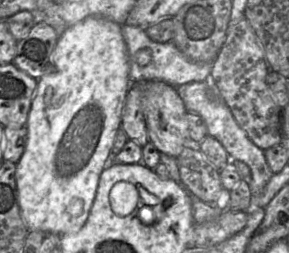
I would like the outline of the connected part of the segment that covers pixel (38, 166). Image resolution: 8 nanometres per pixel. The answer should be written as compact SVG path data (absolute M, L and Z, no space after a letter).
M90 16L66 28L58 38L52 65L56 70L38 80L26 125L26 148L17 163L16 184L21 217L28 230L63 235L79 231L86 223L100 175L111 160L111 148L121 128L130 87L129 60L122 25L105 17Z

